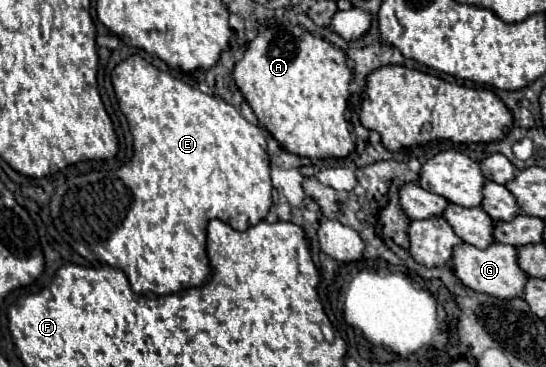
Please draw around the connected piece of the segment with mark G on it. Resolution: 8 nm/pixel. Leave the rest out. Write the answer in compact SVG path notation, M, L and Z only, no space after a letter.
M462 243L454 251L452 269L454 269L454 273L460 277L460 281L466 287L470 287L470 289L474 289L478 293L486 293L486 295L498 297L498 299L522 297L524 285L528 281L528 275L518 265L518 251L516 251L516 247L504 245L504 243L492 243L488 249L478 249L474 245Z

